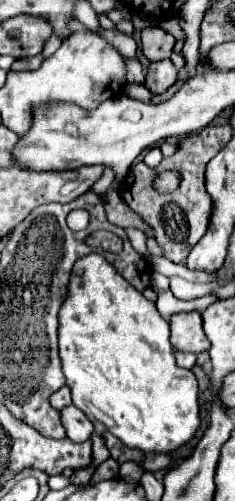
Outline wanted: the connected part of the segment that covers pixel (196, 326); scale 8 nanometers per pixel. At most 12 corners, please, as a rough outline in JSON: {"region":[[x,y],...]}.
{"region":[[201,313],[171,317],[175,351],[201,353],[209,349]]}

